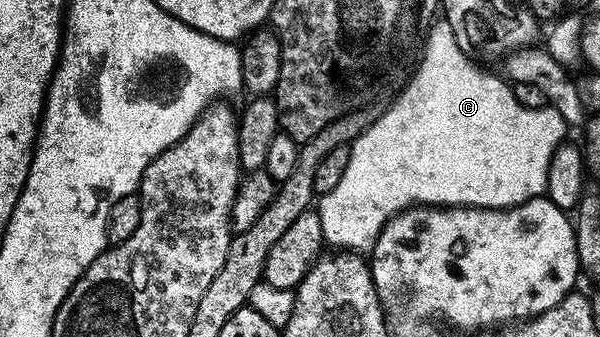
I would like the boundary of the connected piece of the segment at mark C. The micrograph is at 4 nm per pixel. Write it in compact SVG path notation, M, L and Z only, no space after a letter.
M435 21L428 27L431 28L427 31L427 44L423 47L419 68L412 73L411 80L403 87L403 92L392 101L391 108L388 111L384 110L374 125L365 129L365 133L361 133L356 137L354 143L350 144L349 166L346 167L345 173L341 176L341 181L337 181L337 186L318 200L317 214L321 221L323 241L328 248L342 249L352 253L370 252L371 248L375 246L383 226L400 211L405 211L416 205L428 207L516 207L518 203L540 198L547 190L549 161L553 157L554 151L564 142L565 136L563 134L568 134L569 131L561 113L557 113L557 109L553 109L550 105L537 109L525 109L521 105L521 101L517 101L514 86L506 78L500 77L498 79L497 76L482 71L478 67L480 64L473 61L472 56L464 53L461 45L457 45L457 37L453 37L453 25L449 25L445 21Z

